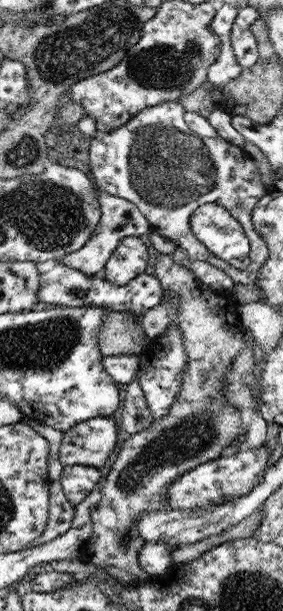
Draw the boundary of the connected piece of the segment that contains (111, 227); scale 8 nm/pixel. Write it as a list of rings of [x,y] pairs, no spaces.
[[[98,190],[97,198],[100,204],[100,221],[94,229],[94,233],[90,240],[82,249],[79,251],[74,251],[74,253],[59,259],[58,264],[62,262],[67,266],[70,266],[74,271],[80,271],[88,277],[94,277],[94,275],[101,275],[102,269],[104,269],[108,258],[112,256],[112,253],[116,250],[116,247],[120,246],[120,243],[128,237],[139,237],[145,235],[145,233],[150,234],[151,228],[149,222],[142,216],[142,213],[138,208],[128,200],[116,197],[115,195],[110,195],[104,190]]]

